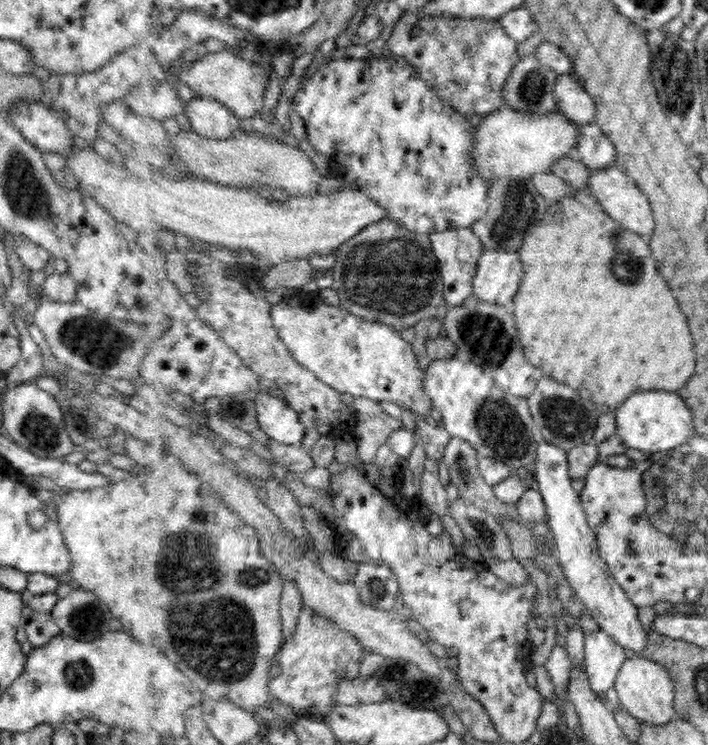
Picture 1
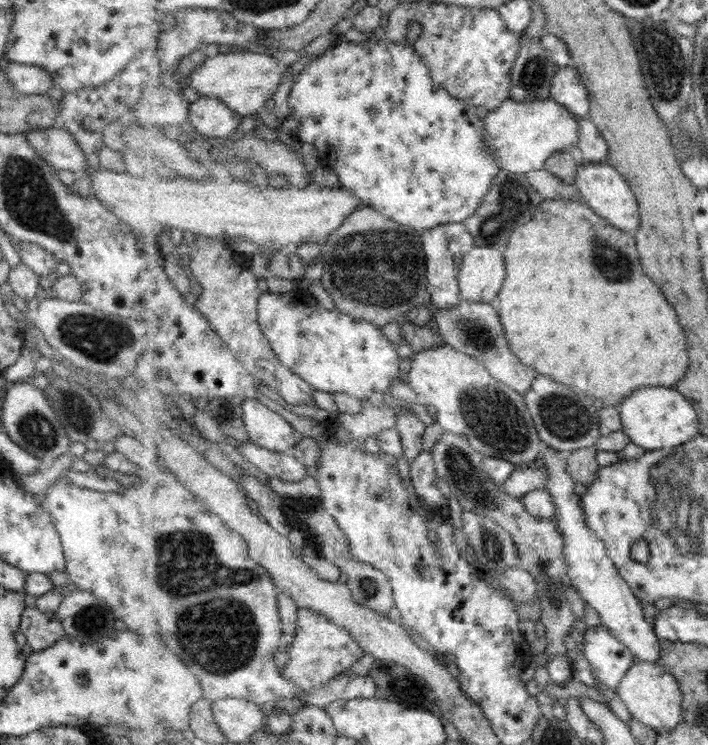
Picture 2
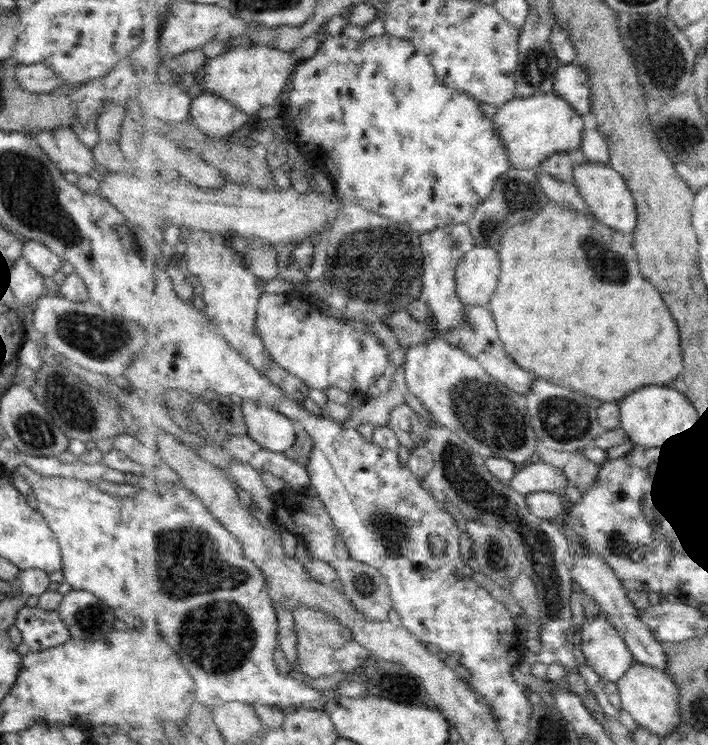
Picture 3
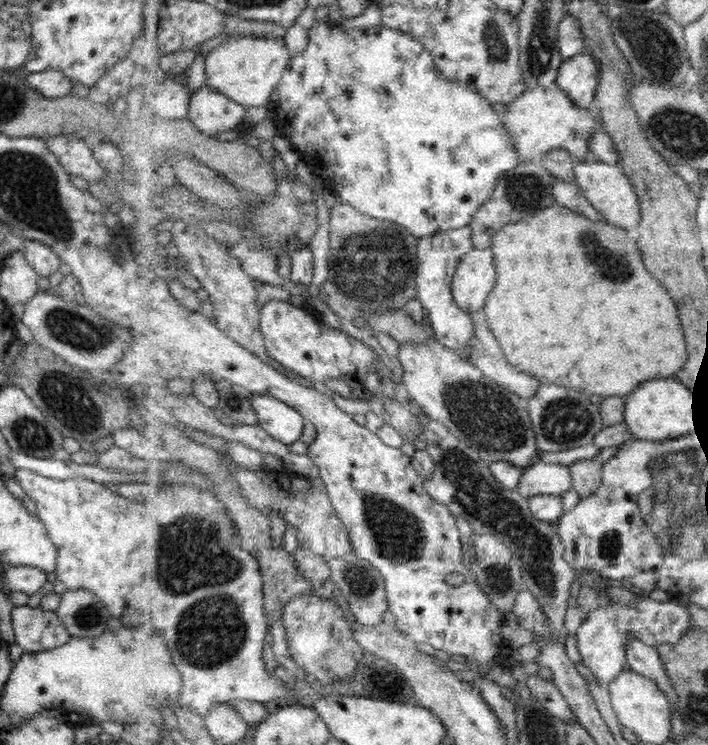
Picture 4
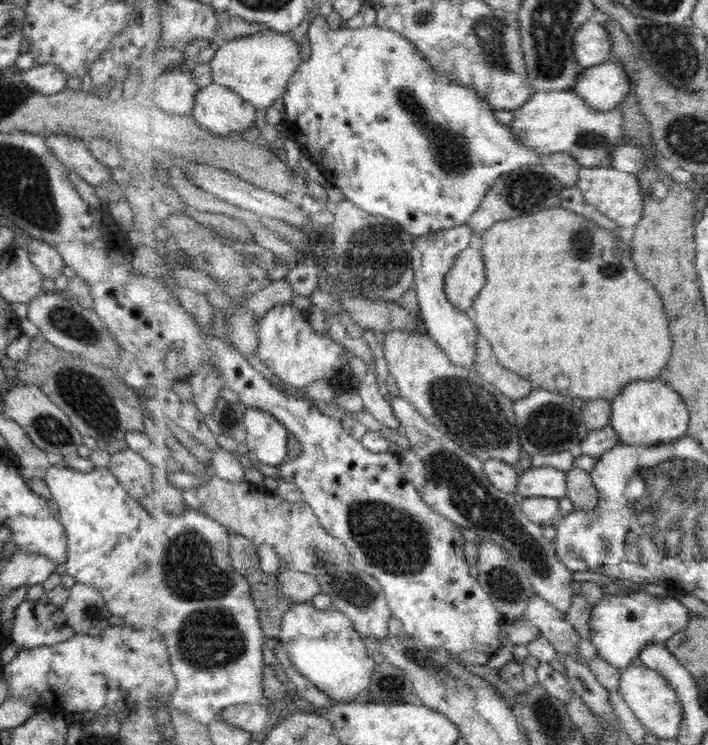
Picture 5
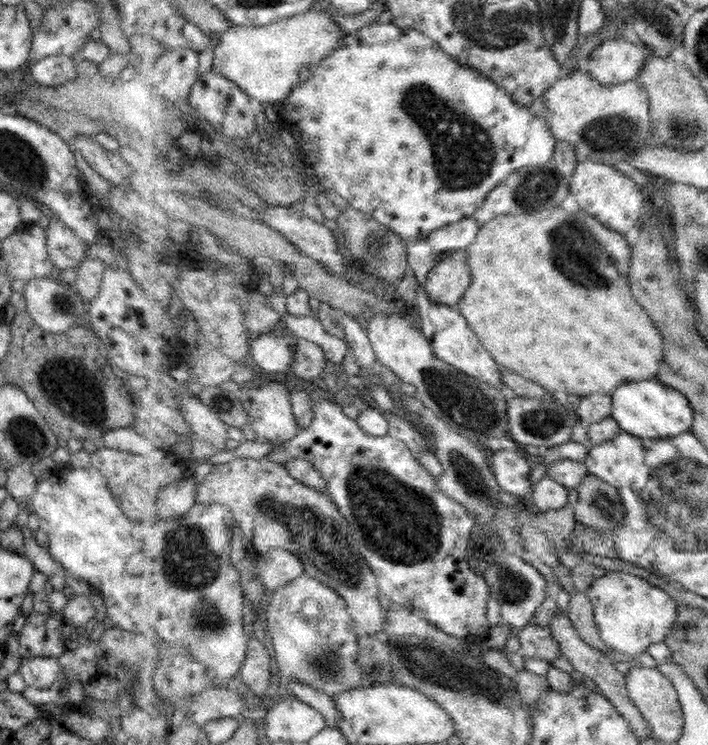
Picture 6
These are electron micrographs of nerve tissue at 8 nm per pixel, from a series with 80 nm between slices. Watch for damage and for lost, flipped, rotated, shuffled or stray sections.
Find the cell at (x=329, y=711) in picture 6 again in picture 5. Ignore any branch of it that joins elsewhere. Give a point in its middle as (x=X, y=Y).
(x=305, y=687)

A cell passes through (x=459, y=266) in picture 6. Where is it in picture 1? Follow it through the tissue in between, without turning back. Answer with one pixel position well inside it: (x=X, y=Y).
(x=499, y=274)

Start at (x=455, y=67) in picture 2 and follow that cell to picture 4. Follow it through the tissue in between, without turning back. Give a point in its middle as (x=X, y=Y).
(x=476, y=43)

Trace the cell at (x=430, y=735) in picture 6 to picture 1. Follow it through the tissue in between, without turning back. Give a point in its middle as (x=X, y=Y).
(x=392, y=725)

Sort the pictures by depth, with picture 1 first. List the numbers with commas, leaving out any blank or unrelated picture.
1, 2, 3, 4, 5, 6

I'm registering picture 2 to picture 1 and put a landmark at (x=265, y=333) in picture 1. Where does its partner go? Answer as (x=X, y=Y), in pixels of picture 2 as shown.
(x=254, y=328)

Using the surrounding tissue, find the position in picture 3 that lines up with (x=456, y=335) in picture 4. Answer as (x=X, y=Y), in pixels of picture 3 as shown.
(x=455, y=330)

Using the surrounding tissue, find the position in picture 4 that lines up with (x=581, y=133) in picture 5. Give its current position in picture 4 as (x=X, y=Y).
(x=571, y=126)

